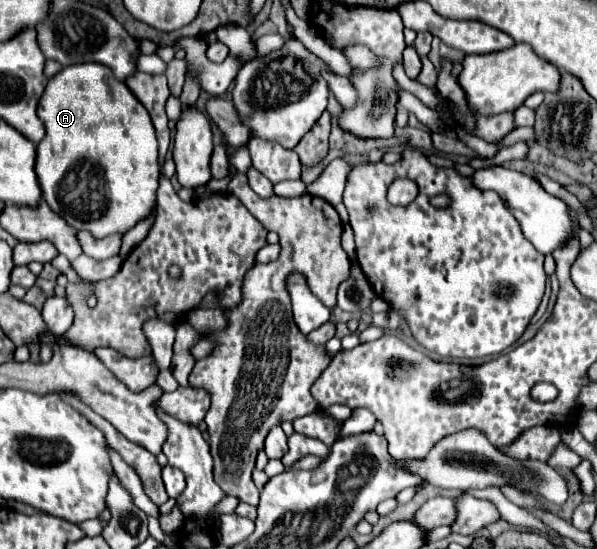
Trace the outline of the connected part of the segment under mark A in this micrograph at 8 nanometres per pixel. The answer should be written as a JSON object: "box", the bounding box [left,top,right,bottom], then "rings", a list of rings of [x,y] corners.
{"box":[36,64,158,238],"rings":[[[78,64],[64,68],[48,80],[38,104],[38,118],[44,124],[44,138],[36,146],[36,176],[42,198],[52,212],[62,216],[76,232],[88,230],[94,238],[126,234],[156,208],[158,190],[158,140],[146,108],[126,88],[124,82],[110,76],[102,64]]]}

